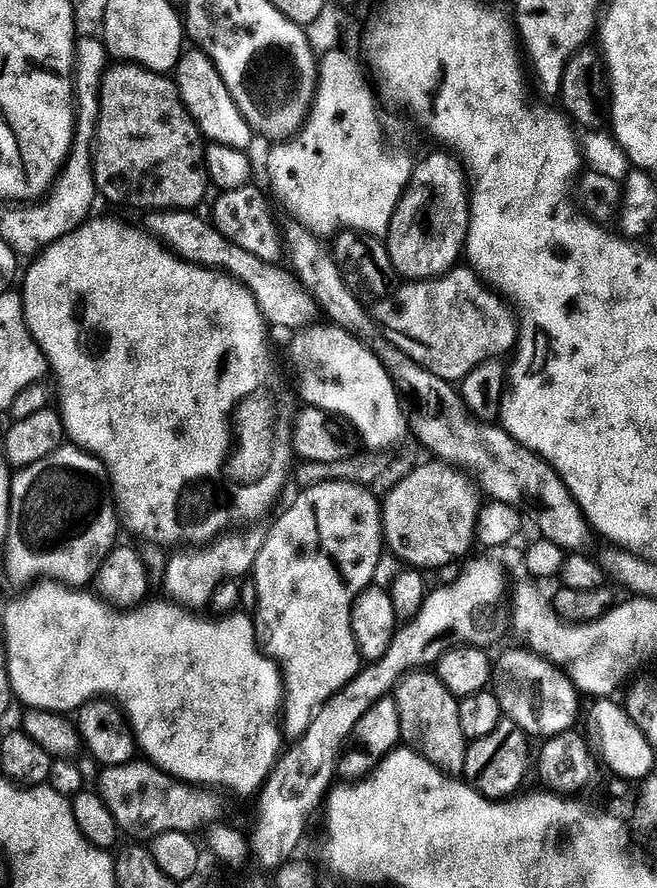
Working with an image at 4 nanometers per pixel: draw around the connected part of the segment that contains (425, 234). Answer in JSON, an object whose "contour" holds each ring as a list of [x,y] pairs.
{"contour":[[[436,152],[413,167],[408,186],[394,210],[394,218],[386,233],[390,262],[394,266],[397,277],[408,282],[432,280],[435,276],[443,276],[445,272],[452,271],[461,263],[468,243],[468,223],[472,221],[470,176],[466,168],[465,172],[463,166],[448,152]]]}

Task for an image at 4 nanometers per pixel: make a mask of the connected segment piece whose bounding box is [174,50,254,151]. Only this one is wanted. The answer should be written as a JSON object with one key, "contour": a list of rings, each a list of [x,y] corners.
{"contour":[[[185,51],[176,65],[174,79],[188,112],[195,119],[200,132],[207,141],[230,146],[231,149],[244,151],[251,149],[252,139],[254,139],[253,130],[246,122],[244,115],[238,110],[237,103],[234,102],[221,75],[218,74],[217,68],[204,52]]]}

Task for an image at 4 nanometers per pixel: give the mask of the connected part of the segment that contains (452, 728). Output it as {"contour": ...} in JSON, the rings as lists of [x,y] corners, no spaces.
{"contour":[[[413,670],[403,676],[396,685],[394,699],[398,706],[400,738],[405,745],[415,748],[449,774],[463,773],[468,745],[470,743],[462,730],[460,700],[432,670]]]}

